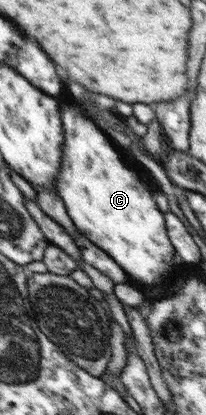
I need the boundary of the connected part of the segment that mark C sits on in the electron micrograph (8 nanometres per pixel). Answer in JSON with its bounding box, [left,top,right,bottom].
[56,104,183,286]

